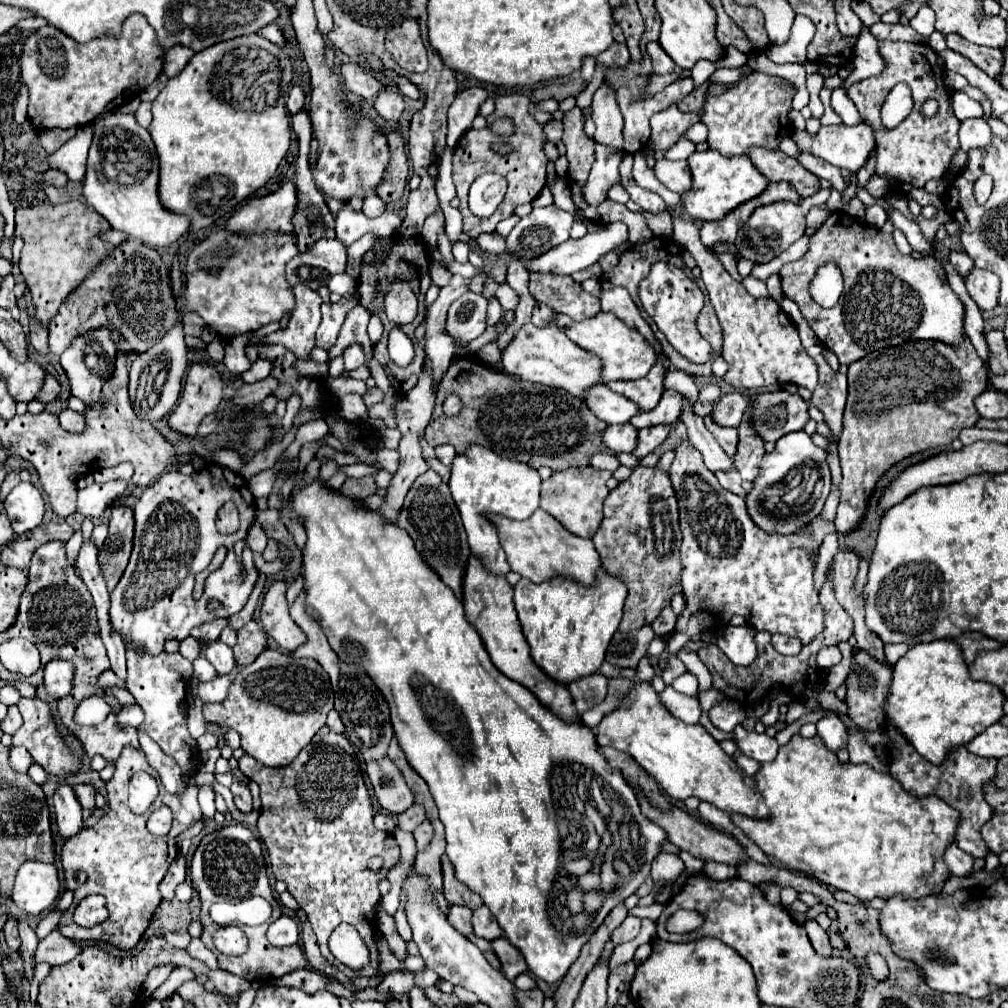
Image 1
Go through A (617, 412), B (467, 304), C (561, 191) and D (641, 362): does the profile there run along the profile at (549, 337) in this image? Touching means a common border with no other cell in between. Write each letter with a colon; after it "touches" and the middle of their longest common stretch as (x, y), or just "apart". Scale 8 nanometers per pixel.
A: touches (589, 388)
B: apart
C: apart
D: touches (572, 342)

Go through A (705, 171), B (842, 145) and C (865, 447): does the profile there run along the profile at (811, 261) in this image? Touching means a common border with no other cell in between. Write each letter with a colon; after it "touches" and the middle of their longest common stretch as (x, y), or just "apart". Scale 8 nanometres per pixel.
A: apart
B: apart
C: touches (911, 340)

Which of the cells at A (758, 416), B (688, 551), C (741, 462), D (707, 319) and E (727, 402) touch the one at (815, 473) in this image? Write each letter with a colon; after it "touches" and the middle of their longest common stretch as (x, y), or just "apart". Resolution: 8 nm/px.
A: touches (788, 433)
B: touches (759, 526)
C: touches (759, 466)
D: apart
E: apart

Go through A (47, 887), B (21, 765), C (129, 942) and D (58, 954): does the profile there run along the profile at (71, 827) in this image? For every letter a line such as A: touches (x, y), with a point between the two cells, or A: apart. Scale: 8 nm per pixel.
A: apart
B: apart
C: touches (75, 834)
D: apart

